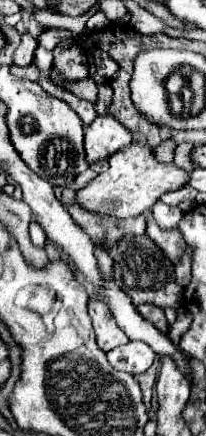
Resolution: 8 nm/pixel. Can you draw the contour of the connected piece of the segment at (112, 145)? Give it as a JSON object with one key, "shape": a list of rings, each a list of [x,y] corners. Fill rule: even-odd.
{"shape":[[[111,113],[99,115],[87,129],[85,129],[85,153],[87,161],[97,161],[113,155],[117,149],[129,145],[133,141],[131,131],[113,119]]]}

